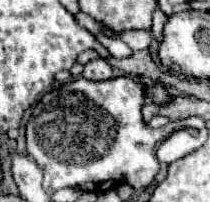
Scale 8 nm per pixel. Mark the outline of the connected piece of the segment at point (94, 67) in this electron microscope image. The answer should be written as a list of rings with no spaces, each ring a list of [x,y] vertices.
[[[90,60],[84,66],[82,76],[88,78],[88,80],[110,80],[112,78],[112,68],[106,64],[106,60]]]

